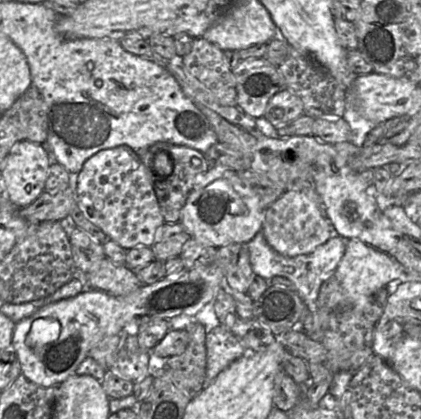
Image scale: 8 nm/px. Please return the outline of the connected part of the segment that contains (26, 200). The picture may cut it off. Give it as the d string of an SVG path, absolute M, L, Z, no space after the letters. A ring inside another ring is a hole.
M16 142L1 171L6 184L6 197L17 208L34 202L43 192L52 163L46 143Z

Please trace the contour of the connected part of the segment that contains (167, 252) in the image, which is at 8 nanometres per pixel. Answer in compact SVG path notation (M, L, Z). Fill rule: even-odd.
M180 222L164 223L158 233L157 242L151 247L155 260L164 263L179 256L190 238L191 235Z

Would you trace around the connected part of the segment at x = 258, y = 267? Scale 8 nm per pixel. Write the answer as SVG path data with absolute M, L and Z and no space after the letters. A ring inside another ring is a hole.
M259 231L247 243L250 264L255 275L259 275L271 284L274 276L284 276L294 284L294 290L301 297L311 313L315 313L320 287L331 278L346 250L346 239L339 235L331 237L327 242L318 246L310 254L287 257L276 252L266 241L262 231Z

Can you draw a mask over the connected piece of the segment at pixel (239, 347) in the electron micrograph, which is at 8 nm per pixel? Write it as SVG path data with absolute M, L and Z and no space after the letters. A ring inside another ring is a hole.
M219 325L208 332L205 387L212 384L221 371L242 357L244 353L245 348L228 328Z

